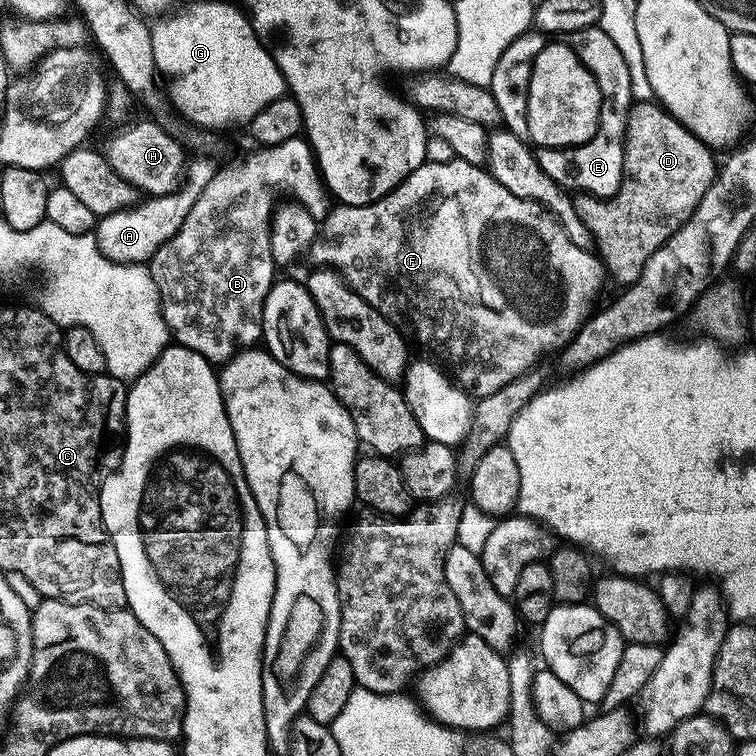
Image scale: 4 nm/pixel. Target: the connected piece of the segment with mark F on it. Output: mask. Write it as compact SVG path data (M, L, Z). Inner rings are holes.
M457 159L441 164L426 162L418 166L418 170L410 173L393 192L372 204L340 204L333 207L322 221L322 227L312 243L310 256L317 260L317 265L336 269L358 295L366 298L366 302L370 302L370 306L378 310L378 314L382 314L390 323L407 333L413 341L416 339L418 343L433 348L441 356L441 361L449 360L456 367L455 375L459 383L477 397L489 396L494 394L494 390L502 390L506 382L514 382L514 378L541 363L547 357L544 356L547 352L552 352L555 348L563 349L589 318L594 308L592 303L600 292L602 278L606 274L597 253L588 248L574 246L574 242L566 238L566 232L548 209L533 200L518 198L518 194L510 194L510 190L506 190L502 182L498 182L488 173L487 167Z

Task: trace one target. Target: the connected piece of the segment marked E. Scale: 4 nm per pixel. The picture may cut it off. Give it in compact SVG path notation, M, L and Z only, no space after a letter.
M599 26L567 33L566 43L576 51L594 76L601 91L600 125L592 140L570 148L541 148L535 153L538 166L561 188L572 194L587 194L593 198L611 198L624 181L624 139L628 130L628 115L634 103L631 94L629 67L613 39Z

